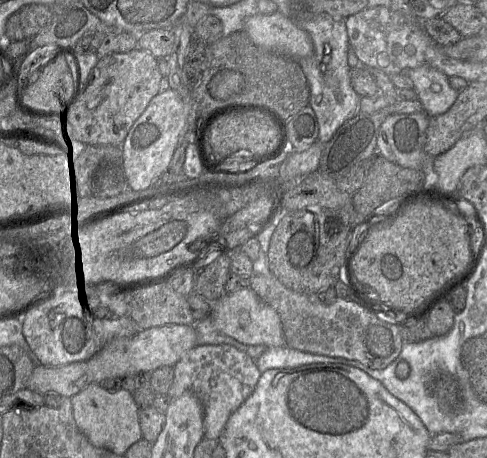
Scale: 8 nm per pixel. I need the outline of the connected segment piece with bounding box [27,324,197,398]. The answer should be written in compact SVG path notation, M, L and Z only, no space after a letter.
M167 324L141 330L131 337L114 338L85 361L61 366L36 364L27 388L42 395L57 392L71 398L89 384L99 384L107 378L124 378L141 372L152 372L163 366L173 367L186 352L197 346L194 325Z

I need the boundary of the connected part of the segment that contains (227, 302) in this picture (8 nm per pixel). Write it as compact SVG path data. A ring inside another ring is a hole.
M251 288L226 293L212 303L211 320L217 330L245 345L282 347L285 345L282 323L277 311L265 303Z

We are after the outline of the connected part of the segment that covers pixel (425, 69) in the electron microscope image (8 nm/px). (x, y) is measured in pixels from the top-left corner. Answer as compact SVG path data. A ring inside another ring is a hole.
M428 65L409 70L414 89L429 117L442 115L453 106L459 93L450 85L447 75Z

